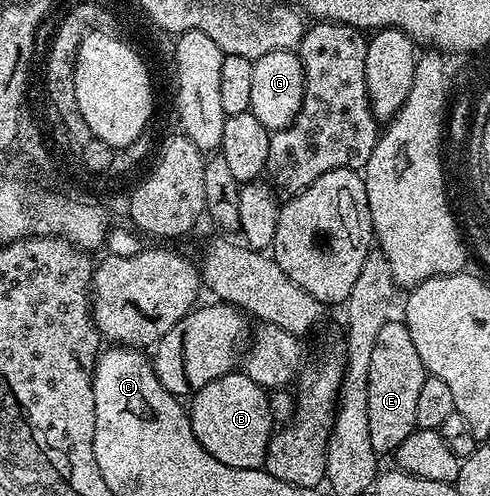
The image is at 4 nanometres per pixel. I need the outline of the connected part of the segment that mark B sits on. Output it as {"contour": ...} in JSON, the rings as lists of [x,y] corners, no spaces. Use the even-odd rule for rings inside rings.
{"contour":[[[234,371],[207,383],[207,387],[192,394],[187,405],[195,439],[199,439],[205,450],[227,467],[262,468],[269,441],[275,432],[268,411],[268,397],[268,392],[255,384],[244,371]]]}

